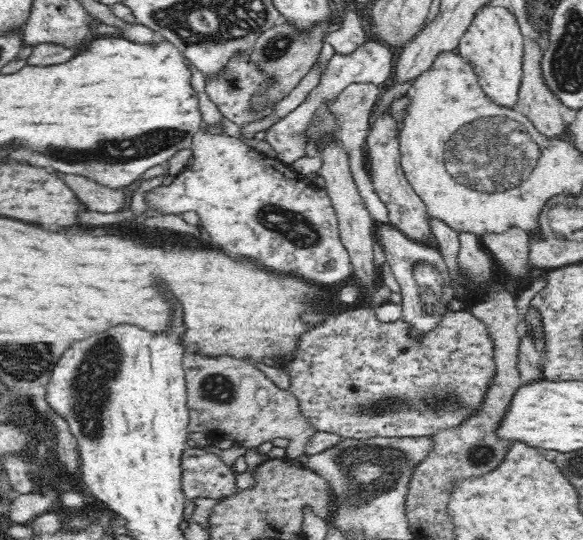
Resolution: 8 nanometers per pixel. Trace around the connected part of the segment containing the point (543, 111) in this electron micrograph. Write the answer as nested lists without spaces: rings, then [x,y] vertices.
[[[526,39],[523,54],[522,78],[519,92],[517,92],[517,102],[515,102],[514,106],[525,113],[525,116],[533,123],[533,126],[537,128],[537,131],[551,139],[557,139],[558,136],[561,136],[561,134],[565,132],[567,127],[559,113],[563,104],[561,100],[549,90],[548,84],[545,82],[543,69],[541,69],[543,55],[537,40]]]

